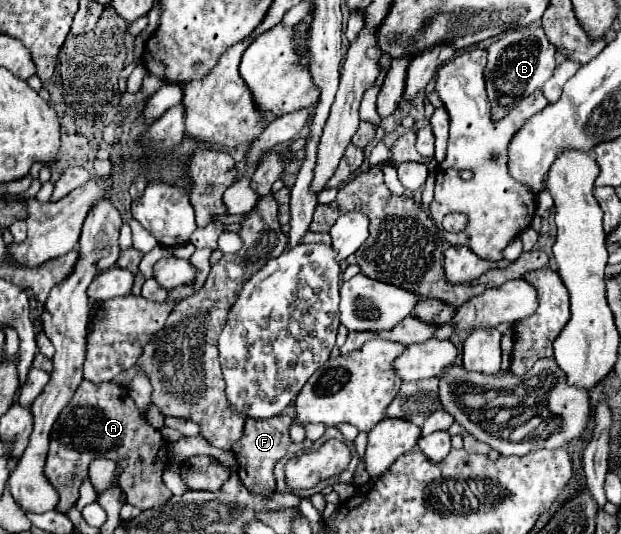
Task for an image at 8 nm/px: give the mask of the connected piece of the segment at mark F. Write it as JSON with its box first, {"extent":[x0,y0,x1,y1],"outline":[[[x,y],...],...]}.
{"extent":[236,414,312,496],"outline":[[[286,414],[274,416],[272,420],[246,420],[244,426],[244,436],[236,444],[236,460],[238,460],[238,476],[242,484],[254,492],[254,494],[269,496],[274,492],[274,476],[272,476],[272,464],[276,464],[280,458],[286,454],[296,454],[296,452],[306,452],[312,448],[312,442],[306,440],[302,444],[296,444],[290,440],[288,430],[292,426],[292,418]]]}

